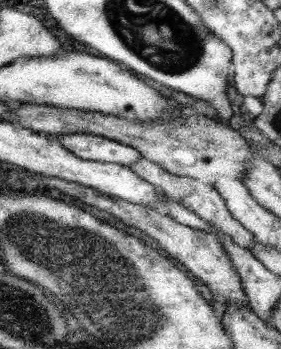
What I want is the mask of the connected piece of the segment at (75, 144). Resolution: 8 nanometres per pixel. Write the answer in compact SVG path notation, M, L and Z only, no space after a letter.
M68 133L61 138L62 144L71 150L71 153L86 158L87 161L117 163L129 168L131 164L143 158L142 153L134 146L101 137L99 134Z

